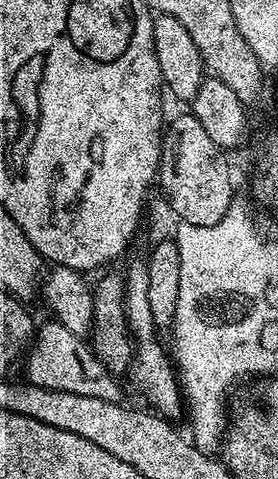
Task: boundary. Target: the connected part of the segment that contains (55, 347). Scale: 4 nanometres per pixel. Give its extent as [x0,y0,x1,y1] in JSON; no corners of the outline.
[22,321,120,401]

